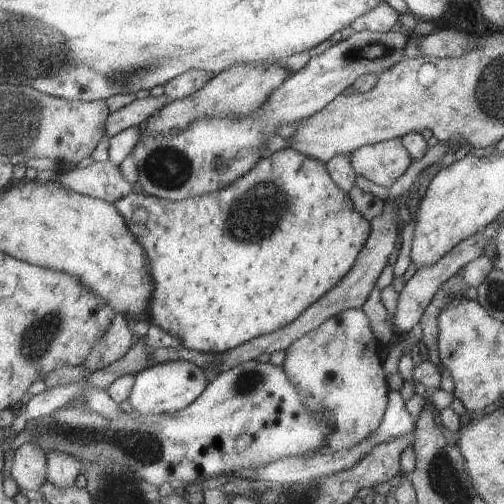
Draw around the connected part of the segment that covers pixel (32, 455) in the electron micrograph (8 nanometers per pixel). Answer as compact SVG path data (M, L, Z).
M36 443L23 444L15 450L13 477L24 490L39 490L49 479L48 453Z

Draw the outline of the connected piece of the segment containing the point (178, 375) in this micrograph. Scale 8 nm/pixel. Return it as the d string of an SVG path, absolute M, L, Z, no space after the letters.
M174 360L156 363L135 374L129 402L140 415L173 413L196 400L207 387L205 370L187 360Z

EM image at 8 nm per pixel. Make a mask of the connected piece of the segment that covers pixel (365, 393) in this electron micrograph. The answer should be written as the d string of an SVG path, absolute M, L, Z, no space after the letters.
M360 307L332 315L285 350L282 368L299 389L305 409L318 414L331 427L325 443L315 454L306 453L306 457L350 450L380 426L390 392L381 358L382 347L370 319Z

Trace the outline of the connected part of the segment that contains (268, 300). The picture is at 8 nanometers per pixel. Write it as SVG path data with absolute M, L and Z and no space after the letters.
M282 149L270 157L261 158L246 174L232 184L208 194L187 198L181 201L161 199L146 193L130 193L118 199L114 206L118 209L137 237L145 252L149 270L152 272L153 293L147 310L148 321L175 336L183 347L206 354L219 355L232 350L253 338L267 335L276 329L285 327L296 320L309 306L333 289L354 266L359 252L371 233L371 222L366 220L353 205L348 193L345 193L332 180L326 163L304 156L294 149Z

